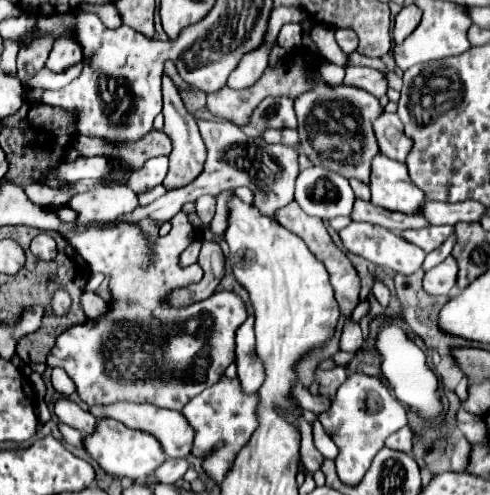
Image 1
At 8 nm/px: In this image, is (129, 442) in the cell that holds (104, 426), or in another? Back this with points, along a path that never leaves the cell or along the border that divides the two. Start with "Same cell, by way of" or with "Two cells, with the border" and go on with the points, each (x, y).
Same cell, by way of (124, 443)

